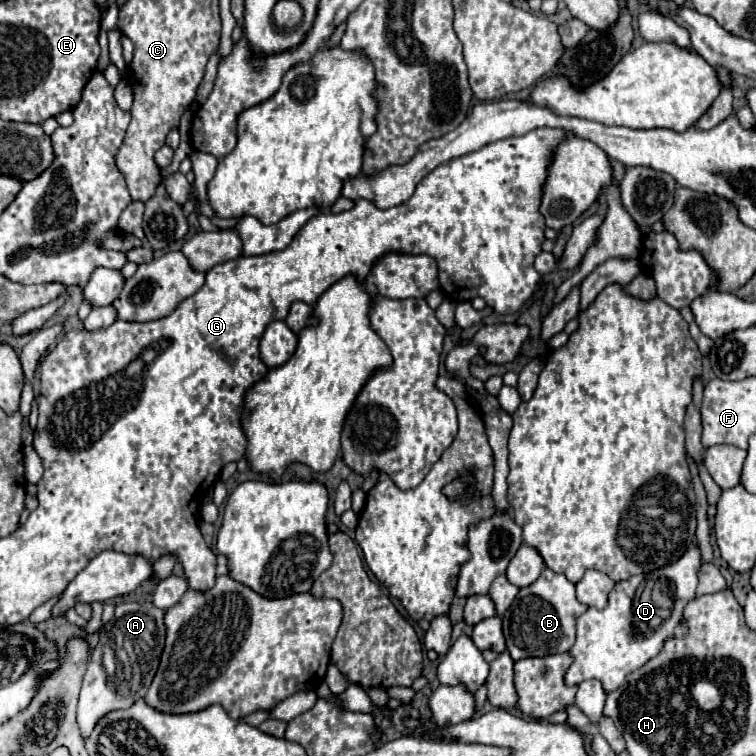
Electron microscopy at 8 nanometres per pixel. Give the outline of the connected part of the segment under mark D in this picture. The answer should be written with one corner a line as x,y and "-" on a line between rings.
694,545
672,565
616,583
604,609
590,607
578,617
576,643
570,649
574,663
566,673
566,683
578,685
586,679
600,679
610,693
622,685
628,673
656,657
668,637
686,637
684,607
696,597
700,565
700,549

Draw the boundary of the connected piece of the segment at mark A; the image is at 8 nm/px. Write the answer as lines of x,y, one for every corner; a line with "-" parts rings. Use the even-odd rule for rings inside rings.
150,601
120,603
114,617
102,627
100,643
92,651
88,671
84,675
80,701
78,701
78,725
82,737
88,737
96,721
114,709
128,709
136,699
142,699
158,671
160,653
164,651
164,611
156,609
-
104,651
114,653
114,665
104,663

